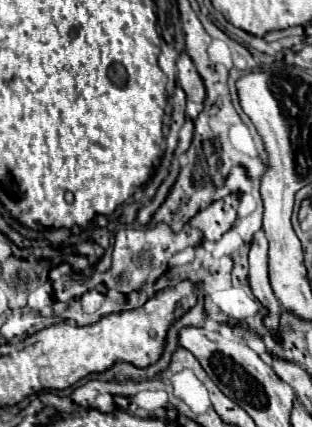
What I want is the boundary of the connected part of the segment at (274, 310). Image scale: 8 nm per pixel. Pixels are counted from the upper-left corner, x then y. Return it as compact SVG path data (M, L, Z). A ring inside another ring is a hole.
M259 230L251 242L251 252L249 252L249 284L253 288L255 298L269 310L269 314L265 316L265 326L269 326L271 332L275 332L279 326L281 304L275 298L269 284L269 276L267 276L268 250L268 240L265 240L263 230Z

